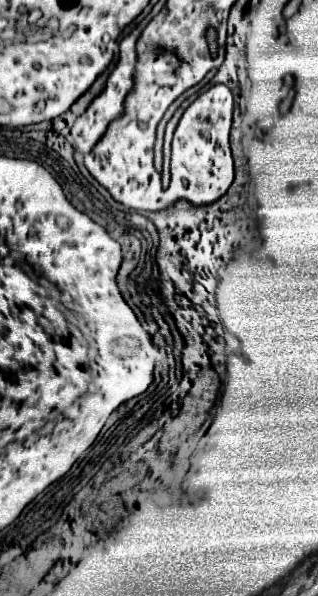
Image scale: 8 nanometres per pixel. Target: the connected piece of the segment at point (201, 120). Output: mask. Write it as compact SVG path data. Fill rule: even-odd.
M216 84L210 90L206 90L204 94L200 94L182 114L176 132L174 132L174 140L171 143L171 161L170 173L171 180L168 188L174 188L174 184L182 184L182 192L174 192L174 200L172 196L166 196L170 204L174 204L176 200L184 198L188 202L192 202L194 206L206 206L216 202L232 184L234 180L234 162L232 162L232 154L230 154L230 144L228 144L228 136L230 136L230 122L232 122L232 92L228 86L224 84Z

